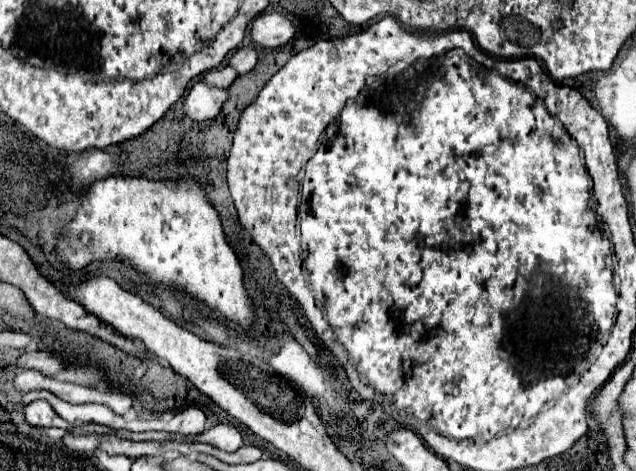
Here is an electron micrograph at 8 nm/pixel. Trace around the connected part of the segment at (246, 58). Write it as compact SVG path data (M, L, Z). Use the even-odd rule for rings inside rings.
M249 44L249 46L243 46L243 48L239 48L233 56L231 56L231 60L229 60L229 66L233 66L233 68L237 68L237 72L239 74L247 74L249 70L253 70L253 66L257 64L257 52L255 52L255 48Z

